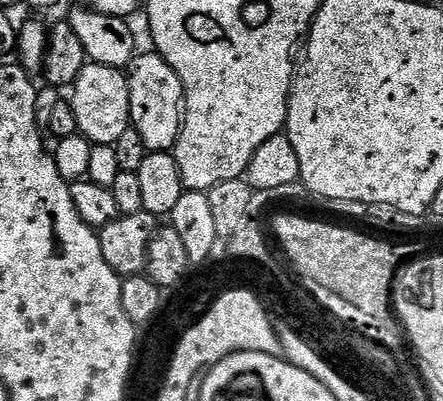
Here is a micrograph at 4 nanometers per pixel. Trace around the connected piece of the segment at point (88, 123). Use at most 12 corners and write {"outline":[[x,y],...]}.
{"outline":[[88,61],[70,94],[77,131],[114,146],[131,129],[123,70]]}

